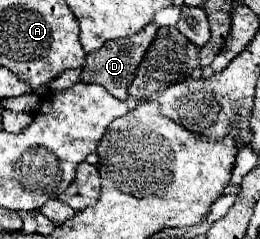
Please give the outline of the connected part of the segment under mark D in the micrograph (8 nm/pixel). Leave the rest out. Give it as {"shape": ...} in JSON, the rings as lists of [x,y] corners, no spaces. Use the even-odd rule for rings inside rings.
{"shape":[[[149,22],[141,32],[137,32],[135,36],[127,36],[127,38],[119,38],[119,40],[109,40],[103,48],[99,48],[97,52],[87,54],[83,70],[81,70],[81,80],[83,82],[95,82],[101,84],[103,88],[107,88],[115,98],[119,100],[127,100],[127,88],[135,78],[137,66],[143,60],[151,40],[155,38],[157,32],[157,24]]]}

